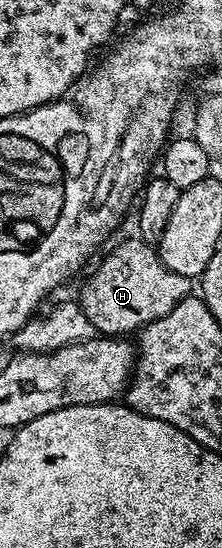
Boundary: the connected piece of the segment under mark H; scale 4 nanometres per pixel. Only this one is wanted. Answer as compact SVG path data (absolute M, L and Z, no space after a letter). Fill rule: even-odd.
M131 236L120 242L100 262L100 267L88 278L80 290L78 301L86 320L94 324L97 332L104 336L128 336L138 332L146 324L166 316L184 298L189 297L190 280L170 272L162 264L159 253L149 243Z

